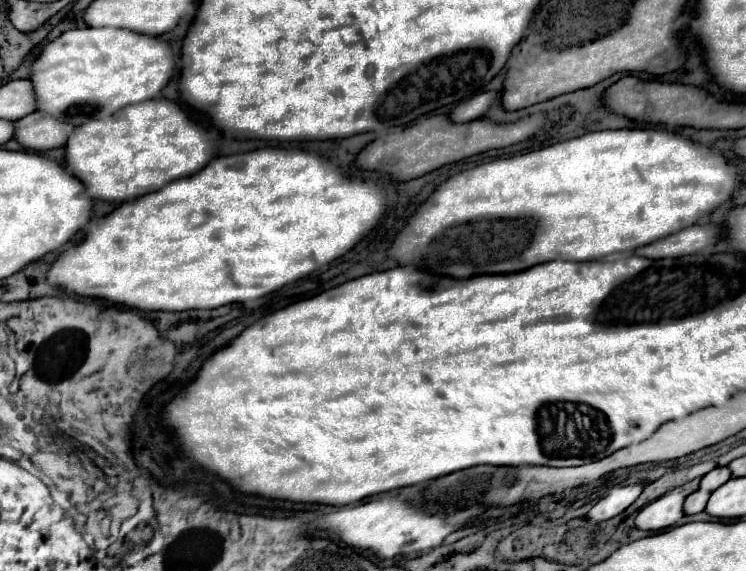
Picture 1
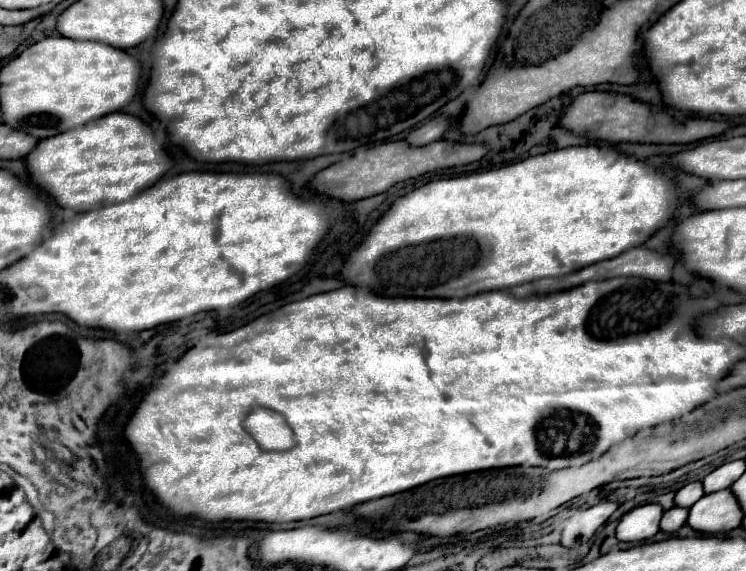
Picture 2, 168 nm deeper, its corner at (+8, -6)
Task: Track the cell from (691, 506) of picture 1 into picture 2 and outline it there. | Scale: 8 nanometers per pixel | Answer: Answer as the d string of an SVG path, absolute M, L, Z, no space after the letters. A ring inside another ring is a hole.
M672 507L670 511L664 513L664 517L660 521L660 531L664 531L664 533L676 533L686 523L686 517L688 517L688 509L684 509L684 507Z

